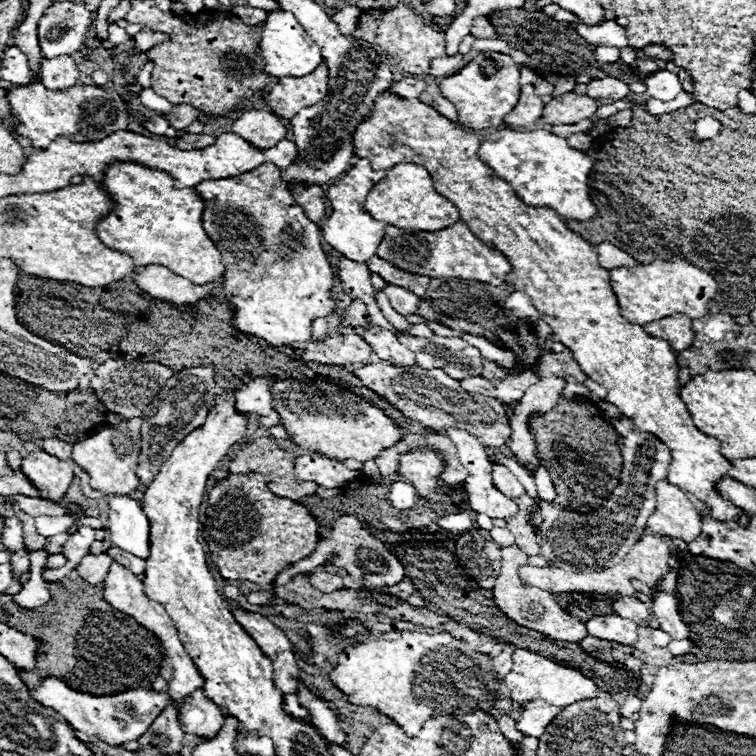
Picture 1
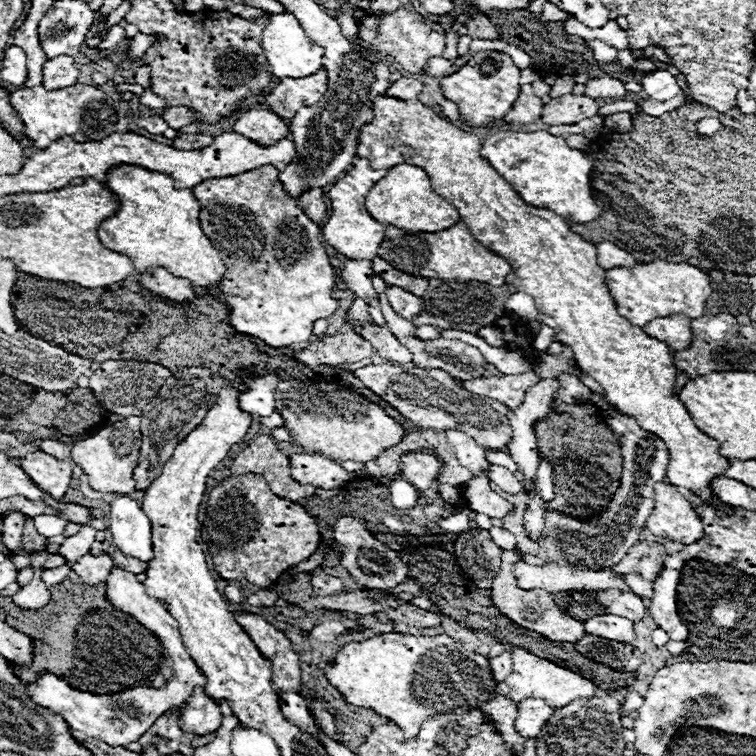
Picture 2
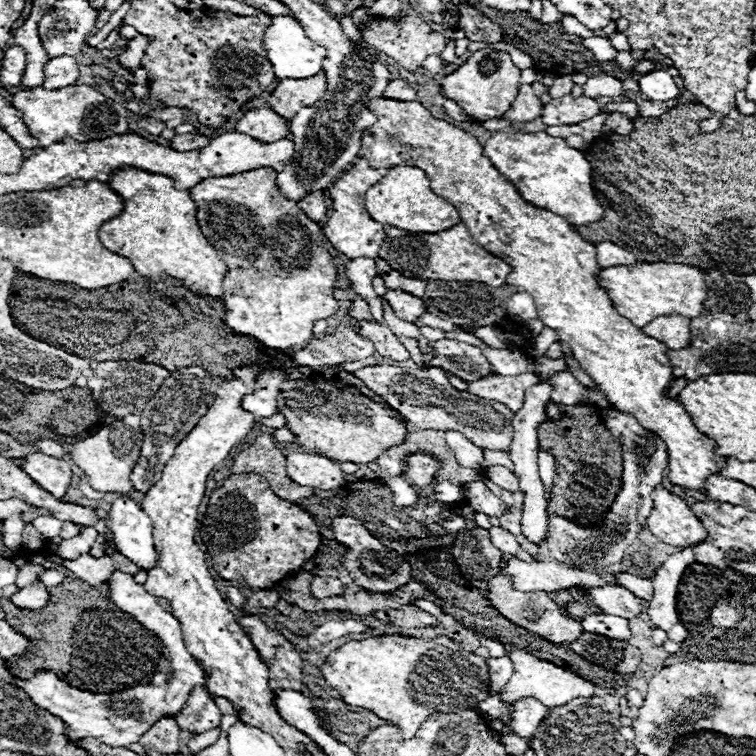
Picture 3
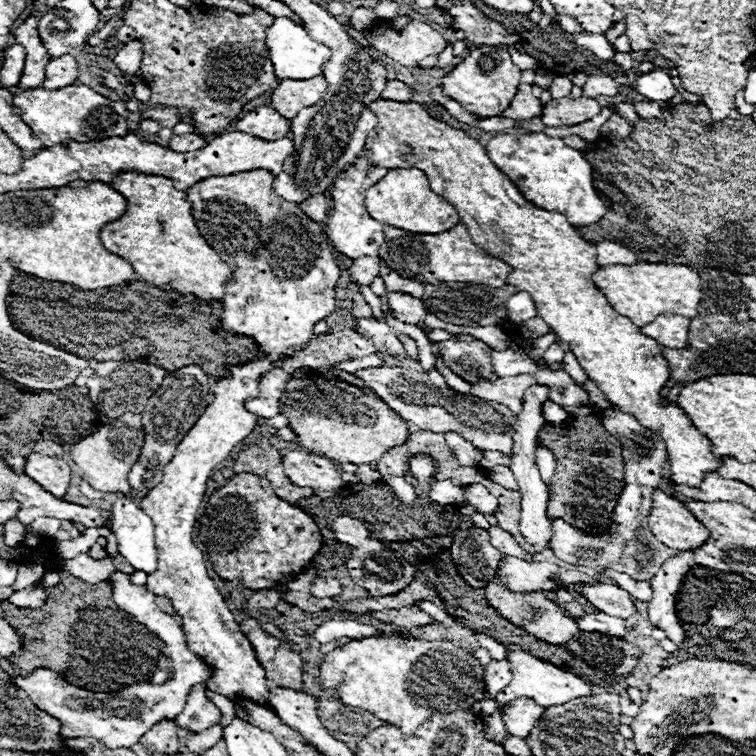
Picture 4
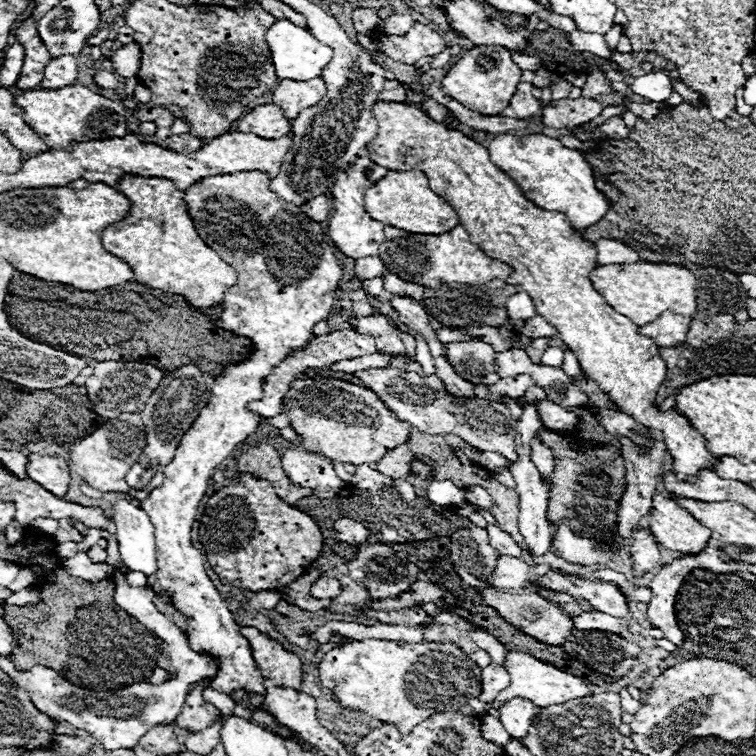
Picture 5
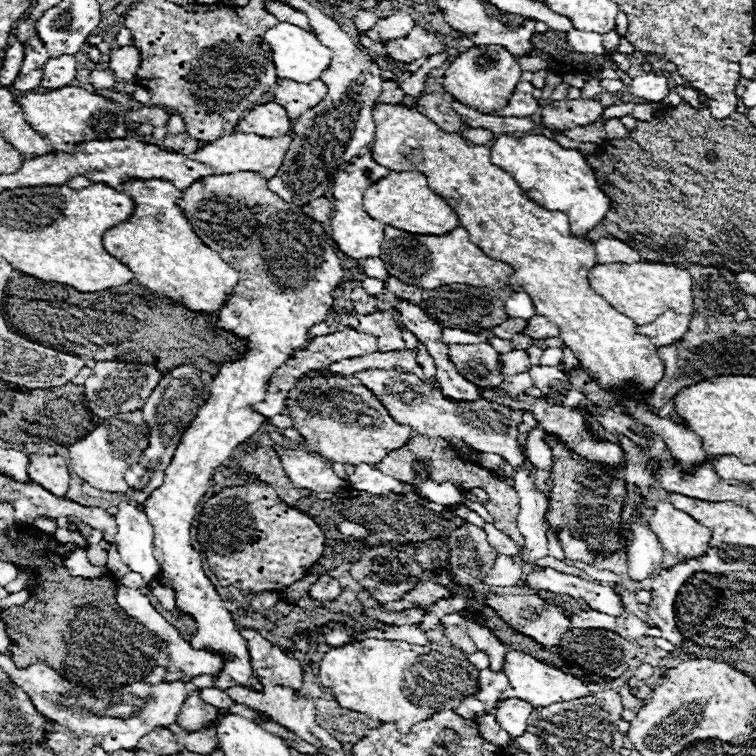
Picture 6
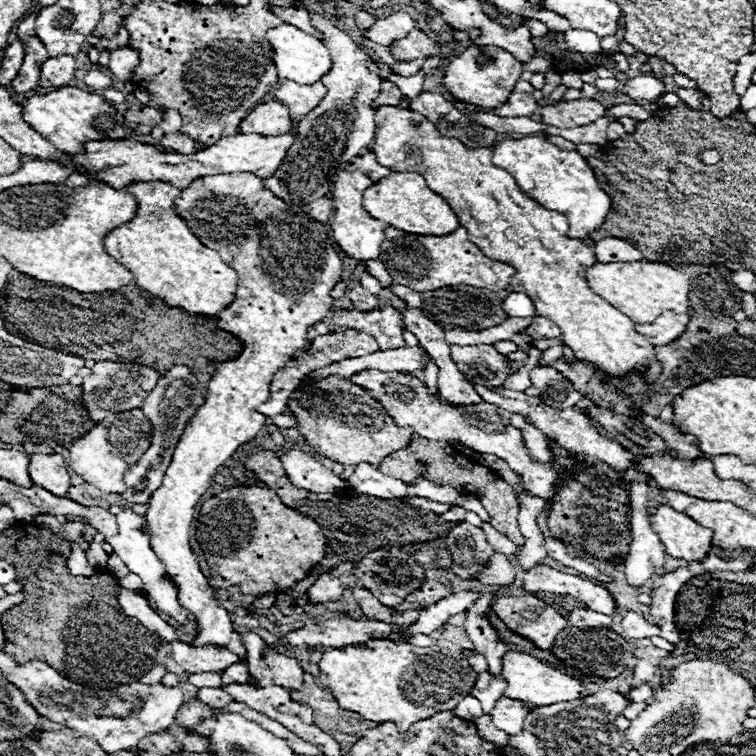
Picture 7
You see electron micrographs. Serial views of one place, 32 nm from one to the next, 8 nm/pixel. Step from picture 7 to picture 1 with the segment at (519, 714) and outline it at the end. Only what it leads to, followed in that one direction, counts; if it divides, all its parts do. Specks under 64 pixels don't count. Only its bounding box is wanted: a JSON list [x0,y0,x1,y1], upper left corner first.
[516,700,562,738]

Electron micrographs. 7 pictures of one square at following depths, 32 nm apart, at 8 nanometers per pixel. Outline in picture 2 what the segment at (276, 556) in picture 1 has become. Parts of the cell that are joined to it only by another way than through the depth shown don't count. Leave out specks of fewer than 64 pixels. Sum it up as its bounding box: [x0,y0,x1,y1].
[206,474,320,588]

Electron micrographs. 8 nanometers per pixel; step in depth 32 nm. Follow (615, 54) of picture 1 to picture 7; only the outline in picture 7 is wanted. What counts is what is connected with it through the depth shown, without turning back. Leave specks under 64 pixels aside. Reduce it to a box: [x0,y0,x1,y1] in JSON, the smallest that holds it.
[564,28,602,54]

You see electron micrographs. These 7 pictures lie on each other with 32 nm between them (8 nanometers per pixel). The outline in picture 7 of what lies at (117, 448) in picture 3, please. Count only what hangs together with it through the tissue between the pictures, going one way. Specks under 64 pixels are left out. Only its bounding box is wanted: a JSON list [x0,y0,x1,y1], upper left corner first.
[68,408,152,494]

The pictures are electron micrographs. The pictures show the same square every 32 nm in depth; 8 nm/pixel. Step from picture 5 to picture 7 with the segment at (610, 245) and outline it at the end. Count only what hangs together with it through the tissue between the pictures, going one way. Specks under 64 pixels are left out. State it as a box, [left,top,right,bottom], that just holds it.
[596,236,642,262]

